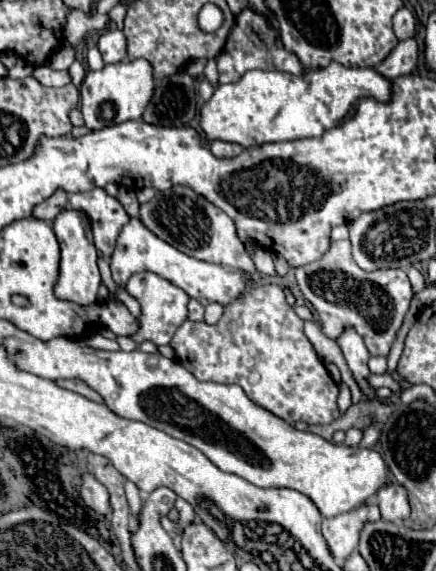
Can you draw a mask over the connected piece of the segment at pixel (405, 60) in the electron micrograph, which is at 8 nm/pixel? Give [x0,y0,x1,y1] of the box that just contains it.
[374,39,418,79]

